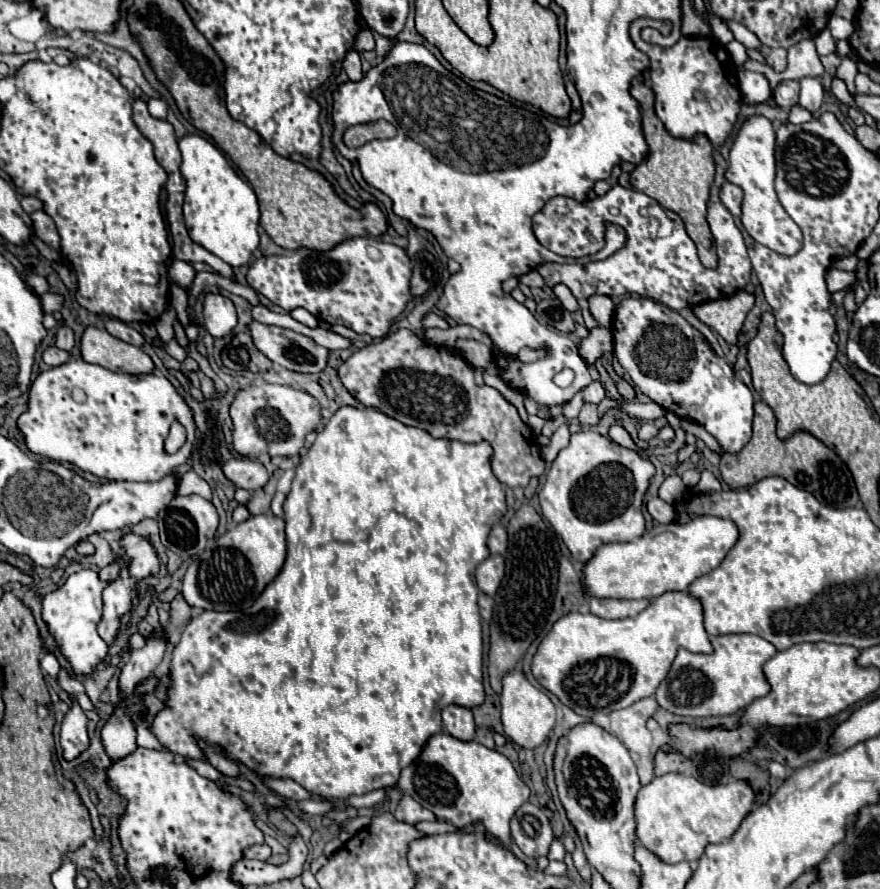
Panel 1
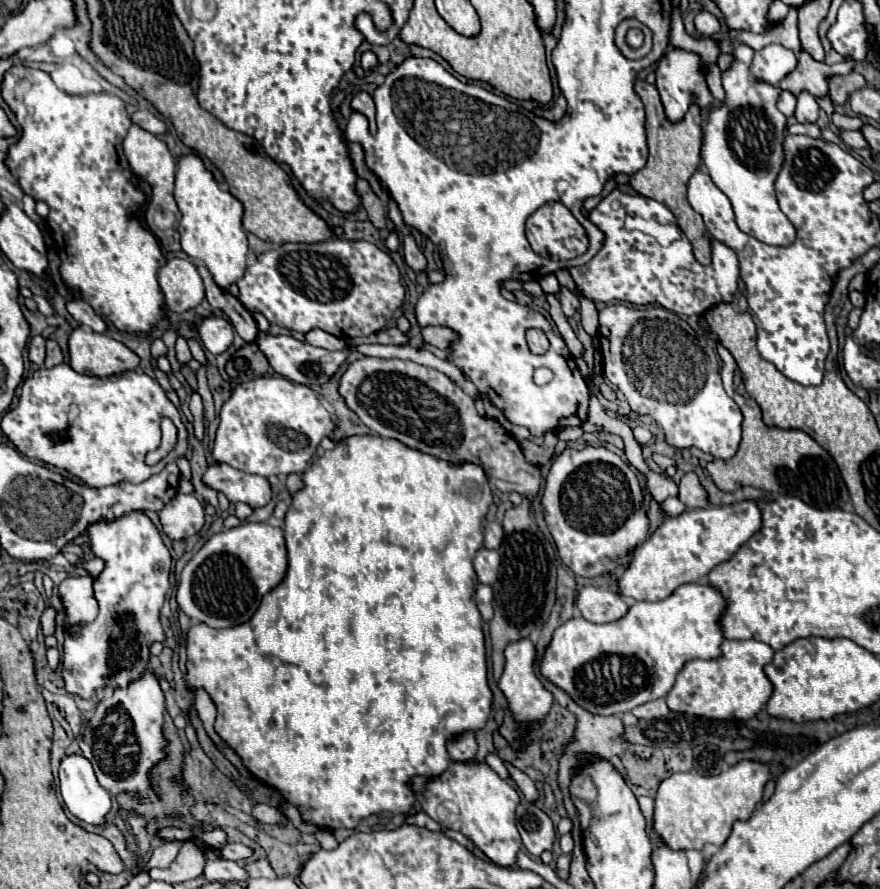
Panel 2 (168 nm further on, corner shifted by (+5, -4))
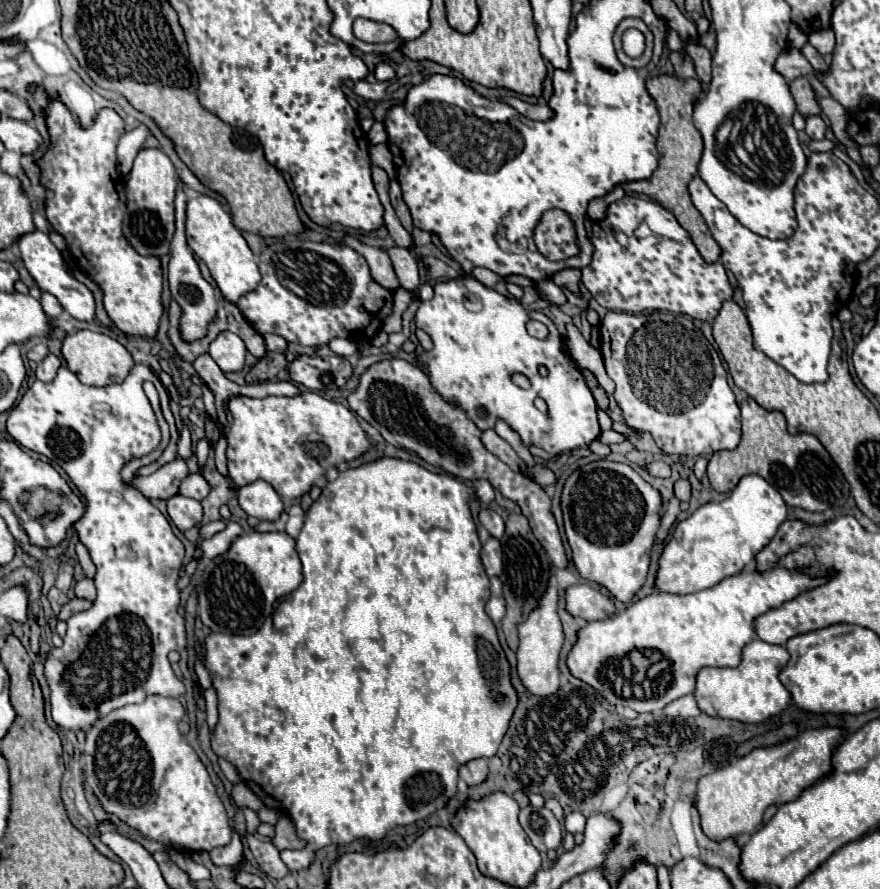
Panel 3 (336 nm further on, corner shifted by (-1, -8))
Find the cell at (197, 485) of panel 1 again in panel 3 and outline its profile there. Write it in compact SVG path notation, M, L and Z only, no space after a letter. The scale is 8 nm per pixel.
M184 428L184 430L180 432L178 456L180 456L182 460L188 460L188 458L192 458L192 456L194 456L194 454L192 454L192 440L190 440L190 432L188 432L188 428Z

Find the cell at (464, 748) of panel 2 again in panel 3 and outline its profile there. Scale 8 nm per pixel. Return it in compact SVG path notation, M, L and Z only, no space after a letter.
M476 758L476 760L470 760L460 766L460 778L464 778L464 782L468 786L480 784L486 778L486 774L488 774L488 766L486 766L484 758Z

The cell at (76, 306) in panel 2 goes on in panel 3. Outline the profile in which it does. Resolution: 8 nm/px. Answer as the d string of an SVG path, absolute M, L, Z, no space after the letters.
M34 230L30 234L24 234L24 236L18 238L18 248L20 248L20 258L22 258L24 266L26 266L26 270L36 280L36 284L38 284L40 290L54 294L58 298L58 302L62 304L62 308L72 318L76 318L80 322L92 322L96 318L94 316L94 298L92 298L92 292L66 270L64 260L62 260L62 254L50 242L48 234L44 234L40 230Z

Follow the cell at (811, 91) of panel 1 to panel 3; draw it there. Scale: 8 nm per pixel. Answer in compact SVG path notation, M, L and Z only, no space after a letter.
M808 116L806 118L806 134L810 138L820 140L820 138L824 138L824 132L826 132L826 124L820 116Z

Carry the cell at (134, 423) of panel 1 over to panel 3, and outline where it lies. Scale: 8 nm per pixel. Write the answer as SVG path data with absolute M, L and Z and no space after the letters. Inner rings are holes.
M136 364L124 382L104 386L104 388L82 384L76 378L76 374L72 374L66 366L62 366L52 382L36 380L28 388L28 392L22 396L18 406L8 414L8 422L6 422L8 434L14 438L14 442L18 442L26 450L44 454L48 460L58 464L76 484L80 494L86 498L86 514L74 524L74 528L78 530L80 542L88 548L98 568L94 576L98 596L90 610L74 614L66 622L68 632L64 636L64 646L52 648L50 658L46 660L46 666L44 666L46 680L50 684L52 718L58 726L70 728L70 730L80 730L86 724L96 722L104 714L126 704L142 702L146 696L152 696L152 694L172 696L172 698L180 698L184 694L184 684L174 674L166 658L170 650L180 652L186 648L184 618L178 614L180 592L176 586L180 578L182 560L184 560L184 546L174 536L168 520L160 514L160 510L152 506L152 502L144 498L142 494L138 494L136 490L128 490L128 486L120 478L120 470L124 468L124 464L128 464L134 458L134 454L138 456L144 452L152 452L160 444L160 426L156 422L154 410L142 388L146 380L150 380L156 386L164 416L168 416L170 432L172 432L172 440L168 444L168 450L162 454L162 458L154 462L152 466L146 466L140 470L142 474L144 472L152 474L154 470L158 470L160 466L176 458L178 430L174 424L174 416L170 412L168 390L162 386L158 376L148 366ZM128 436L150 438L150 446L138 452L130 452L132 448L124 448L124 446L134 446L132 440L124 440Z

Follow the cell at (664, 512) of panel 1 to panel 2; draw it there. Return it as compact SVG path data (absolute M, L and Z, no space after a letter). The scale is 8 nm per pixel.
M668 498L664 504L662 504L662 510L666 512L666 516L678 516L686 510L686 506L678 500L678 498Z

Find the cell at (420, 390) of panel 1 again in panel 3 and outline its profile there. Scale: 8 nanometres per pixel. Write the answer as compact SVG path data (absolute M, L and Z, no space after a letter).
M392 358L392 360L382 360L382 362L376 362L372 364L362 376L360 376L360 382L358 382L358 388L348 396L348 404L352 408L352 412L356 412L360 418L364 418L368 424L372 424L386 442L394 444L396 448L404 448L406 452L410 454L416 454L418 458L422 458L424 462L432 464L432 466L438 466L446 472L450 472L452 476L456 478L462 478L462 480L476 480L476 478L484 478L488 480L504 498L510 498L514 500L520 508L522 508L522 514L528 518L530 526L532 526L532 532L536 534L536 538L540 540L540 544L546 548L550 560L554 566L560 566L564 568L566 566L566 554L564 554L564 548L562 548L562 542L560 542L560 532L558 532L558 526L556 526L556 520L552 516L552 510L550 510L550 498L548 494L544 492L544 488L540 484L536 484L532 478L524 476L524 474L516 474L508 464L504 464L496 454L488 452L486 446L482 444L480 436L482 436L482 430L468 418L466 410L460 408L458 404L452 404L448 400L444 400L436 390L434 386L430 384L430 378L426 376L426 372L412 364L412 362L406 362L406 360L398 360L398 358Z

